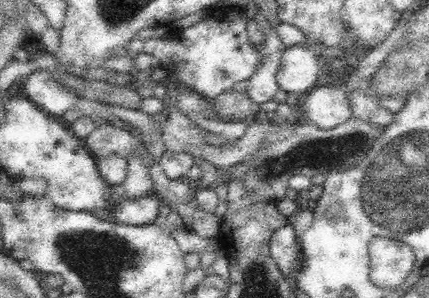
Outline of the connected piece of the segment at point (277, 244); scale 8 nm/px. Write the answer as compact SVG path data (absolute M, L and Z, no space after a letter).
M291 224L276 229L269 240L270 256L275 260L285 279L292 282L293 267L298 258L295 249L295 228Z

